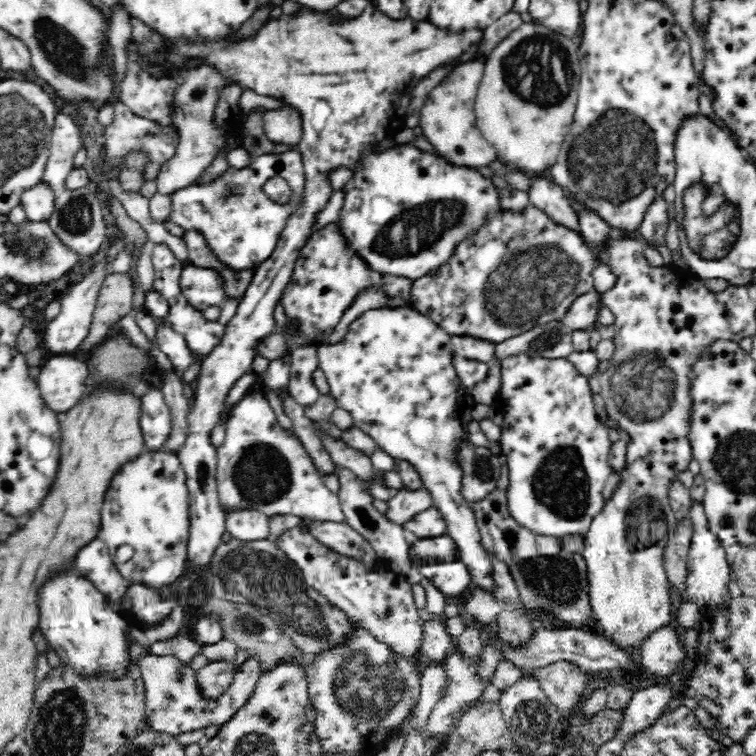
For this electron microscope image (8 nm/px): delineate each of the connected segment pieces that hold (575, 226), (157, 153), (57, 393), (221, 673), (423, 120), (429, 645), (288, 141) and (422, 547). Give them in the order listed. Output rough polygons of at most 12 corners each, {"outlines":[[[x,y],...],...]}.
{"outlines":[[[531,175],[532,204],[554,223],[579,232],[579,216],[562,187]],[[120,101],[104,131],[109,166],[129,151],[150,153],[155,180],[175,156],[181,134],[159,130]],[[52,354],[39,367],[47,407],[66,412],[82,398],[85,361]],[[209,661],[195,670],[206,700],[224,695],[234,678],[234,663]],[[484,64],[454,68],[419,126],[455,167],[499,160],[475,123]],[[442,620],[423,622],[421,652],[440,664],[456,649]],[[285,98],[278,110],[262,109],[262,128],[272,143],[298,145],[303,128],[288,120]],[[448,534],[411,544],[410,555],[423,567],[438,559],[461,560],[458,545]]]}

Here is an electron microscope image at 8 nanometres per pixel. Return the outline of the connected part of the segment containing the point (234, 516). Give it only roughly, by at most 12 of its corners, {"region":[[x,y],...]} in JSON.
{"region":[[226,511],[225,531],[238,540],[270,538],[269,517]]}

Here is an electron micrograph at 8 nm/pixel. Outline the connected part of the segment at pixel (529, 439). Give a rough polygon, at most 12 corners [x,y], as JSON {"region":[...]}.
{"region":[[567,358],[497,363],[510,517],[584,542],[612,441]]}

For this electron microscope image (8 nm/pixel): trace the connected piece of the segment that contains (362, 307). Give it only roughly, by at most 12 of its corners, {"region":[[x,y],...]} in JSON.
{"region":[[366,290],[322,343],[336,344],[363,312],[387,306],[383,290]]}

